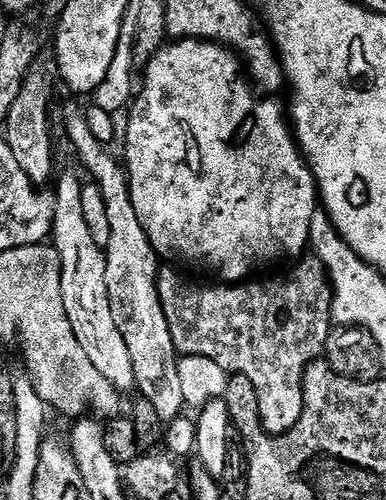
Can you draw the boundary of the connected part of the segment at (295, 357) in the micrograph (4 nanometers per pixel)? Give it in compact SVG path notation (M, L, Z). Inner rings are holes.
M306 255L295 265L298 266L291 273L286 273L283 277L274 277L271 281L264 282L263 285L258 282L258 279L250 279L245 283L210 283L214 285L197 285L196 282L189 281L186 277L181 277L176 270L166 268L163 268L158 275L160 303L163 304L164 315L167 316L168 328L172 335L172 343L175 344L178 353L184 357L212 359L212 363L220 363L220 367L224 367L224 371L228 375L248 379L248 383L252 383L252 387L256 391L256 399L260 407L264 431L271 435L292 431L292 427L296 427L296 423L300 423L300 415L304 411L304 391L302 390L302 384L304 383L306 368L325 354L326 340L332 328L330 313L332 311L334 290L330 288L330 276L326 273L324 263L318 257Z

